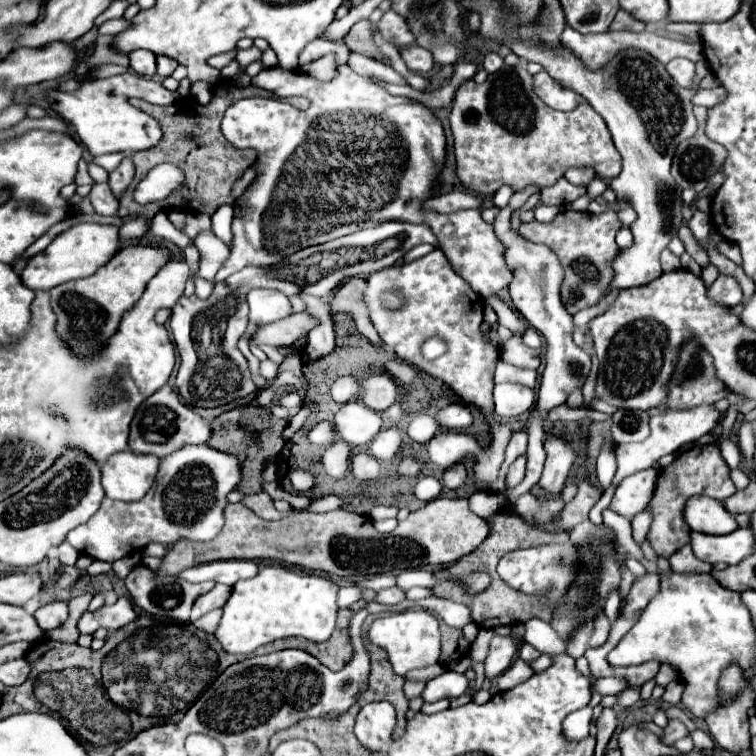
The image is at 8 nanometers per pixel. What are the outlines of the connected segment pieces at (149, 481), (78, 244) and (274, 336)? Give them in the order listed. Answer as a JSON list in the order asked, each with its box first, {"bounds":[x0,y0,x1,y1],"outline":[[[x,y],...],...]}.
[{"bounds":[101,451,159,501],"outline":[[[133,451],[113,453],[101,467],[101,485],[109,499],[137,501],[155,481],[159,459]]]},{"bounds":[21,223,121,291],"outline":[[[79,223],[79,225],[59,233],[45,251],[31,257],[25,265],[25,269],[21,269],[21,281],[25,283],[25,287],[29,287],[33,291],[35,289],[49,291],[55,285],[61,285],[65,281],[87,277],[87,275],[95,273],[119,249],[121,249],[119,227],[115,227],[115,225],[97,225],[97,223]]]},{"bounds":[250,312,320,345],"outline":[[[306,312],[293,314],[280,321],[258,327],[250,339],[254,345],[291,345],[307,335],[320,321]]]}]

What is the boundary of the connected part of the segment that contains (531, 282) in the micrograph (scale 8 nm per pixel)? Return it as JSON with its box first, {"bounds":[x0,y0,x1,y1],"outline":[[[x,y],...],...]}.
{"bounds":[493,205,591,415],"outline":[[[509,205],[501,209],[493,221],[493,229],[497,239],[503,243],[505,249],[505,263],[509,265],[513,273],[513,281],[509,283],[509,295],[517,311],[527,319],[531,327],[535,327],[547,341],[547,353],[545,353],[545,371],[541,377],[541,387],[537,395],[535,409],[541,415],[547,415],[553,407],[563,405],[567,401],[567,395],[575,389],[581,387],[585,377],[589,375],[591,369],[591,357],[587,351],[577,347],[571,339],[573,335],[573,317],[565,311],[561,297],[559,297],[559,285],[563,277],[563,269],[559,265],[557,255],[539,243],[531,243],[523,235],[515,233],[511,229],[512,211]]]}

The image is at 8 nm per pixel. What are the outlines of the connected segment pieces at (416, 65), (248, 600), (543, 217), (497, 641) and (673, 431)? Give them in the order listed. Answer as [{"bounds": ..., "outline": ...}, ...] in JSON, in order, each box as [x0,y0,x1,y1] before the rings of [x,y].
[{"bounds":[401,47,433,73],"outline":[[[407,47],[401,51],[403,61],[415,73],[429,73],[433,69],[433,57],[421,47]]]},{"bounds":[215,563,339,655],"outline":[[[277,563],[259,565],[255,577],[241,579],[233,585],[215,637],[225,651],[241,651],[243,655],[283,637],[305,637],[317,643],[327,641],[337,621],[337,589],[339,585],[329,577],[301,573]]]},{"bounds":[535,205,559,222],"outline":[[[547,205],[535,207],[535,219],[539,222],[551,222],[557,213],[559,213],[559,207],[547,207]]]},{"bounds":[483,633,517,681],"outline":[[[495,633],[491,639],[491,645],[489,645],[489,653],[483,661],[485,663],[485,677],[489,681],[499,677],[513,663],[515,655],[517,655],[517,645],[513,643],[513,639]]]},{"bounds":[613,403,723,487],"outline":[[[703,403],[703,405],[693,407],[693,409],[663,409],[661,413],[653,415],[649,421],[651,423],[651,435],[645,441],[629,443],[629,445],[617,445],[617,449],[615,449],[617,473],[613,477],[613,485],[617,487],[627,475],[631,475],[635,471],[653,467],[657,463],[657,459],[661,459],[663,455],[675,453],[685,443],[693,443],[701,435],[713,433],[715,427],[721,423],[721,419],[723,419],[723,415],[717,411],[715,403]]]}]

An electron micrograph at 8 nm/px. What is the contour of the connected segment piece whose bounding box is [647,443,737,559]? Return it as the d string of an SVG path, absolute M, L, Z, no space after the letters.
M717 443L693 445L691 449L683 451L679 457L675 457L675 461L669 467L661 469L661 473L659 473L657 487L655 487L653 499L649 503L649 509L653 513L653 523L647 533L649 545L655 549L655 553L659 557L669 559L675 551L679 551L683 545L689 543L691 529L685 527L685 519L683 519L685 501L693 495L709 495L713 499L723 501L725 497L731 497L735 491L737 489L729 477L729 467L721 459Z

